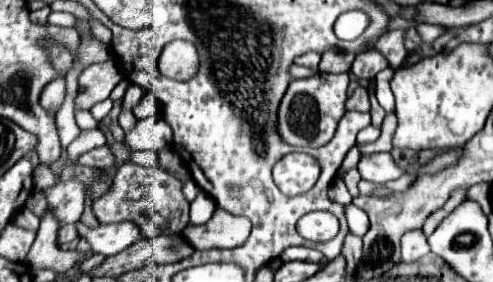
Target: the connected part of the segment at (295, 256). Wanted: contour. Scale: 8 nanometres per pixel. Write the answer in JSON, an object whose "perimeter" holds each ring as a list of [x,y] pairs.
{"perimeter":[[[296,246],[296,248],[286,248],[282,252],[282,262],[292,262],[292,260],[304,260],[304,262],[320,262],[324,256],[322,252],[306,246]]]}

